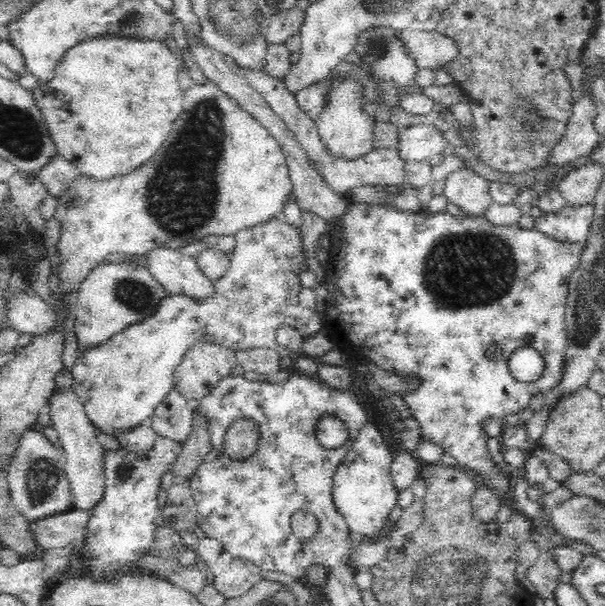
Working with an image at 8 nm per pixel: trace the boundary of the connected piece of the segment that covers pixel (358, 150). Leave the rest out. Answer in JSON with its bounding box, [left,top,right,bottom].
[315,79,375,163]

